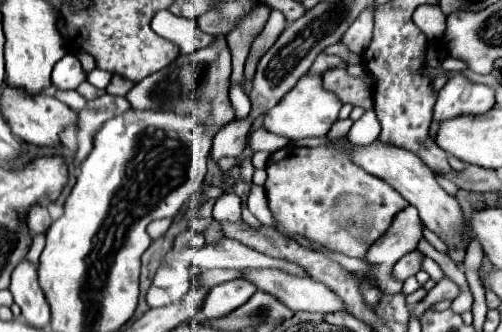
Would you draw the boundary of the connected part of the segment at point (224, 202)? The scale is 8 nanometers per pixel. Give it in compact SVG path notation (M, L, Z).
M227 192L227 194L223 194L221 198L217 198L217 202L215 202L215 206L213 206L213 220L217 220L217 222L233 222L233 224L243 224L243 226L247 226L245 222L243 222L243 218L241 218L241 198L237 196L237 194L233 194L233 192Z

